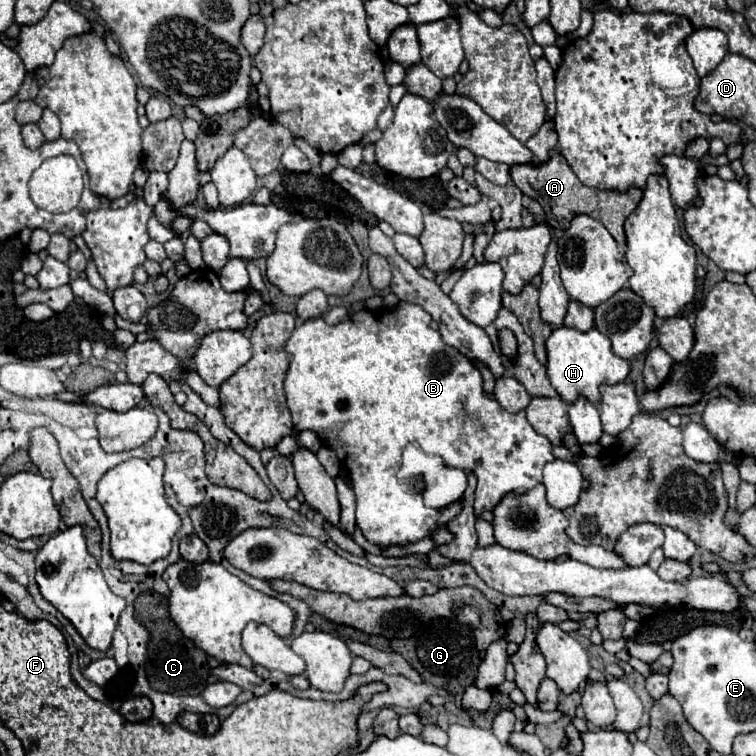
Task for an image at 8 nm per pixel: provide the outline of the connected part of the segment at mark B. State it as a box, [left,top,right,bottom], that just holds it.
[285,302,555,546]

